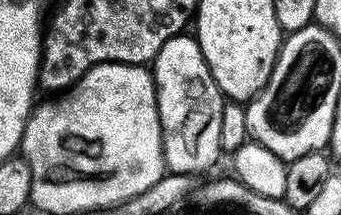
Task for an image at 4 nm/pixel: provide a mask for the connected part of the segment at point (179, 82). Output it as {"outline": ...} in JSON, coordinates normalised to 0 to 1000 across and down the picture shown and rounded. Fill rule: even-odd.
{"outline":[[[534,149],[516,158],[501,186],[490,186],[490,205],[478,205],[478,223],[466,223],[457,270],[443,293],[443,340],[449,349],[449,386],[460,395],[460,498],[466,502],[466,558],[472,563],[472,628],[478,633],[478,707],[484,712],[484,767],[504,805],[551,809],[584,819],[598,791],[613,791],[636,753],[636,730],[651,730],[654,702],[642,670],[642,577],[654,577],[654,502],[663,460],[654,451],[645,409],[630,391],[630,372],[613,330],[607,279],[589,237],[589,209],[581,205],[575,172],[557,167],[551,153]]]}

